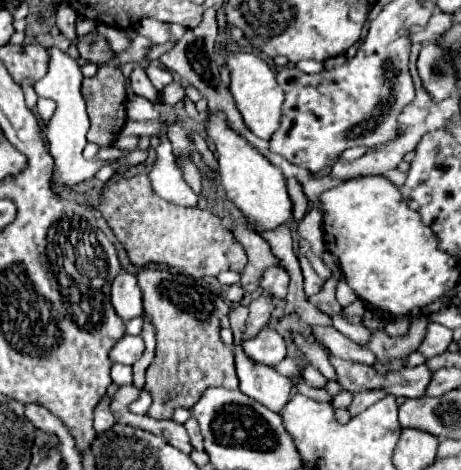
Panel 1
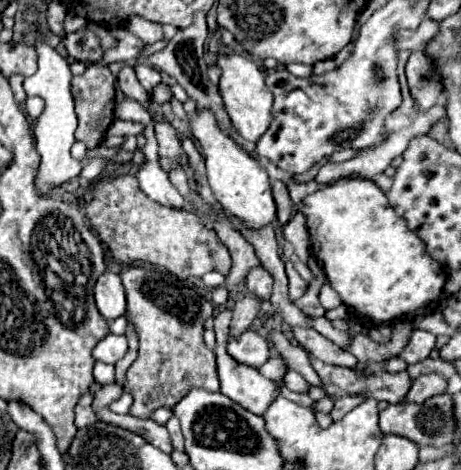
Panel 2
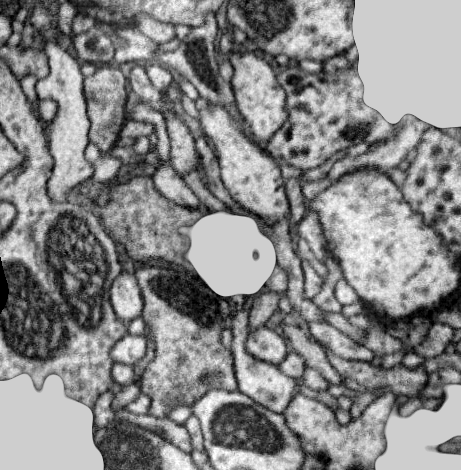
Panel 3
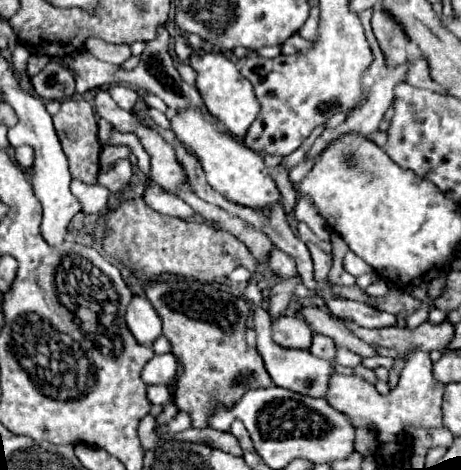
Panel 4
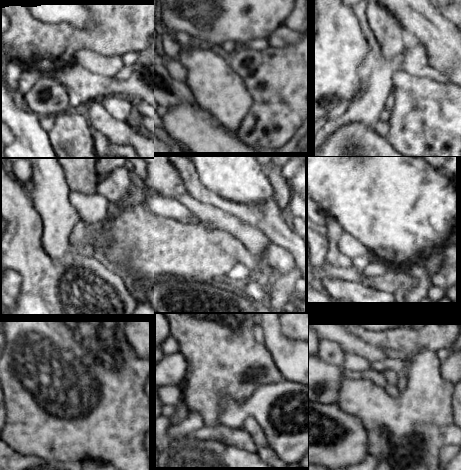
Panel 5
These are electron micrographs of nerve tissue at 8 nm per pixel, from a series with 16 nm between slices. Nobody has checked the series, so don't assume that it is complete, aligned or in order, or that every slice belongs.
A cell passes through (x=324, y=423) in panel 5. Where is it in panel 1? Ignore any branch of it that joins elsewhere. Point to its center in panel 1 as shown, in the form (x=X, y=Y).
(x=239, y=433)

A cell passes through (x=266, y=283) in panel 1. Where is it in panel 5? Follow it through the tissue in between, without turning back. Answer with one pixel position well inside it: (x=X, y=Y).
(x=279, y=258)

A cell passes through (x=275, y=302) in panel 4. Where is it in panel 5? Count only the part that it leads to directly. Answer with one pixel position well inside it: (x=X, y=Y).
(x=281, y=293)

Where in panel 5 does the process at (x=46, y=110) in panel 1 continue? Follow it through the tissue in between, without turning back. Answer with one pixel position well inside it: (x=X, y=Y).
(x=22, y=169)

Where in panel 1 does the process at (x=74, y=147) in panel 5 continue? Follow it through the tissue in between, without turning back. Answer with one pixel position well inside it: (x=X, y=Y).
(x=105, y=95)

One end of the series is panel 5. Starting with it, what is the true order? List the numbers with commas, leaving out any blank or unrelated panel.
5, 4, 3, 2, 1

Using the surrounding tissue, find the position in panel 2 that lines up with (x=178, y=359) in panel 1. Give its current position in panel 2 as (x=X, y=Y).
(x=160, y=359)

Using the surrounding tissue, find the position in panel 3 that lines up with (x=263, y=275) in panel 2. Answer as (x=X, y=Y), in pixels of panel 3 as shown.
(x=279, y=272)

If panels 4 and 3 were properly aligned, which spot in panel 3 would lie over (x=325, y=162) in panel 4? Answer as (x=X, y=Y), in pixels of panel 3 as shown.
(x=339, y=186)

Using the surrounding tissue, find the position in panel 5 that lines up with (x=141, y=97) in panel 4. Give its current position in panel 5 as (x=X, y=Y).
(x=135, y=107)

